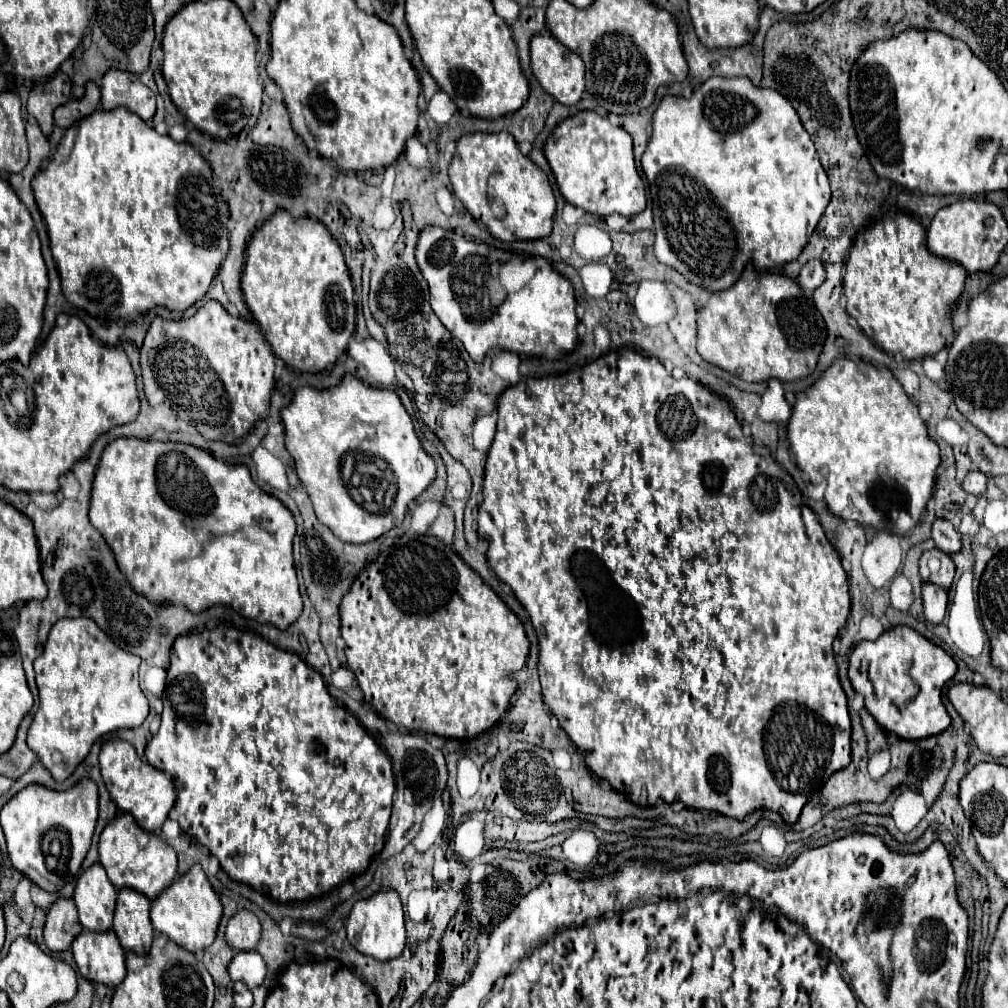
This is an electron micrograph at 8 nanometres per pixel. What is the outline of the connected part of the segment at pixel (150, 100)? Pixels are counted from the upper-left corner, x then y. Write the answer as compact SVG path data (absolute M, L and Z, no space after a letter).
M109 69L101 81L101 105L103 109L127 107L149 121L155 115L155 93L137 75Z

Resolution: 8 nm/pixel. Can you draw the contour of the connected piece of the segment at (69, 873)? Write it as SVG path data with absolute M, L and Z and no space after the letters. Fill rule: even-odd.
M83 777L67 791L53 791L37 783L27 785L1 811L1 827L7 839L7 853L13 867L45 891L63 889L77 877L81 861L87 855L97 823L97 813L99 793L93 779ZM45 835L53 837L51 843L59 843L59 853L55 853L59 863L55 863L55 867L47 865L47 853L41 847Z

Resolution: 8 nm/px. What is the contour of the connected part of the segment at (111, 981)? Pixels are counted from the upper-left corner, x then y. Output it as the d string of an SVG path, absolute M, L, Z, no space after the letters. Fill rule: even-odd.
M111 929L81 931L73 939L73 957L79 973L93 983L115 987L125 977L125 951Z

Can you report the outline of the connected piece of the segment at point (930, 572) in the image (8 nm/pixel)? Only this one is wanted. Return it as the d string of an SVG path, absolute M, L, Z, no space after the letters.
M931 549L921 555L919 571L925 583L933 583L943 589L949 589L955 577L955 565L951 557L947 553L941 553L939 549Z

